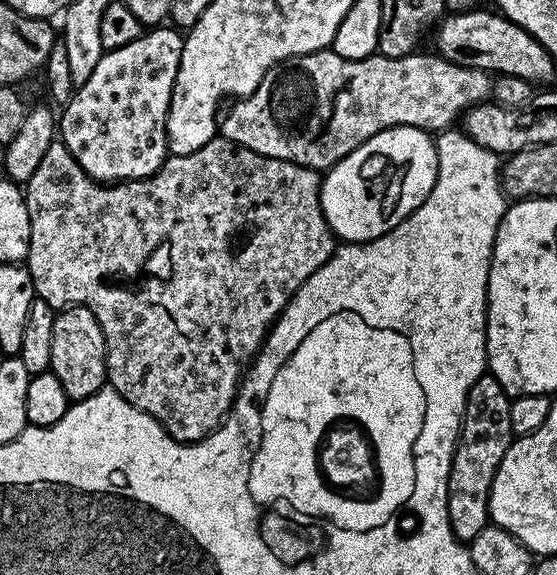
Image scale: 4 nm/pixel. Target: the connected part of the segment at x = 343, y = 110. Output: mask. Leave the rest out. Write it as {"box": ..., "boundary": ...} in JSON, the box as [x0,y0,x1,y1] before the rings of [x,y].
{"box":[220,50,491,170],"boundary":[[[323,50],[281,60],[275,68],[268,70],[268,74],[264,74],[253,94],[239,99],[235,103],[238,105],[227,116],[225,113],[221,117],[220,134],[225,140],[256,150],[256,154],[264,154],[268,158],[280,158],[315,170],[329,170],[336,162],[352,154],[352,150],[368,142],[368,138],[389,128],[412,126],[424,128],[431,134],[449,129],[457,116],[459,119],[469,108],[483,103],[491,95],[491,73],[453,64],[437,54],[418,55],[388,58],[375,54],[349,60],[340,58],[340,54],[332,50]]]}

